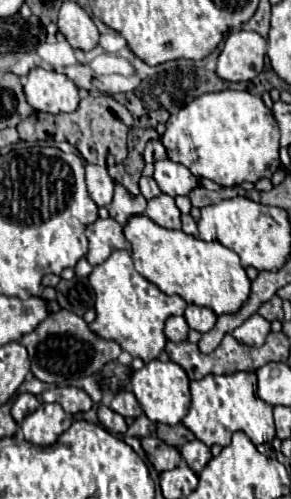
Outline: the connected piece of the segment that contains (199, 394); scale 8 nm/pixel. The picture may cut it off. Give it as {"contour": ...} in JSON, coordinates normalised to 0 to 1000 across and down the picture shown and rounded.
{"contour":[[[808,745],[766,754],[718,749],[691,762],[656,766],[649,782],[656,782],[656,814],[643,834],[629,838],[629,850],[670,870],[677,882],[704,886],[711,894],[732,890],[780,894],[814,862],[842,866],[876,894],[931,886],[945,878],[938,818],[883,794],[876,745]]]}

